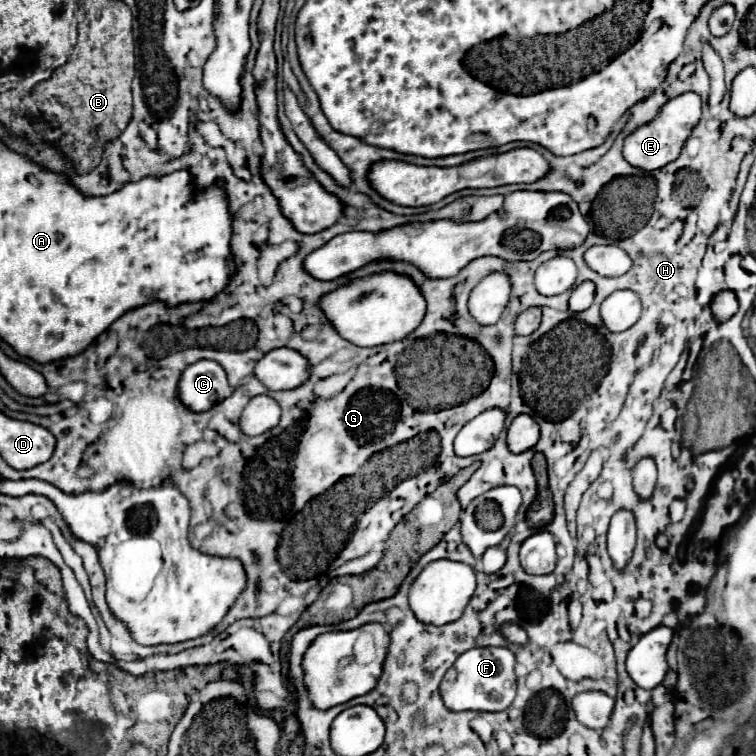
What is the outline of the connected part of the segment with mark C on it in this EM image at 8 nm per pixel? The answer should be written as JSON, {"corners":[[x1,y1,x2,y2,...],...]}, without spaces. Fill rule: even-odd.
{"corners":[[199,360,187,366,179,380,179,398,195,412,209,410,231,396,231,392,227,374,215,360]]}

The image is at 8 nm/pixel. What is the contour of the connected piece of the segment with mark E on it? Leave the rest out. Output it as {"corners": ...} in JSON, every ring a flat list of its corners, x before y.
{"corners":[[687,92,681,94,677,98,671,98,655,116,655,120,639,126,635,132,631,132,625,140,623,140,623,158,641,170,657,170,663,168,665,164,673,162,685,140,689,138,693,126,699,122,701,118,701,98,695,92]]}

